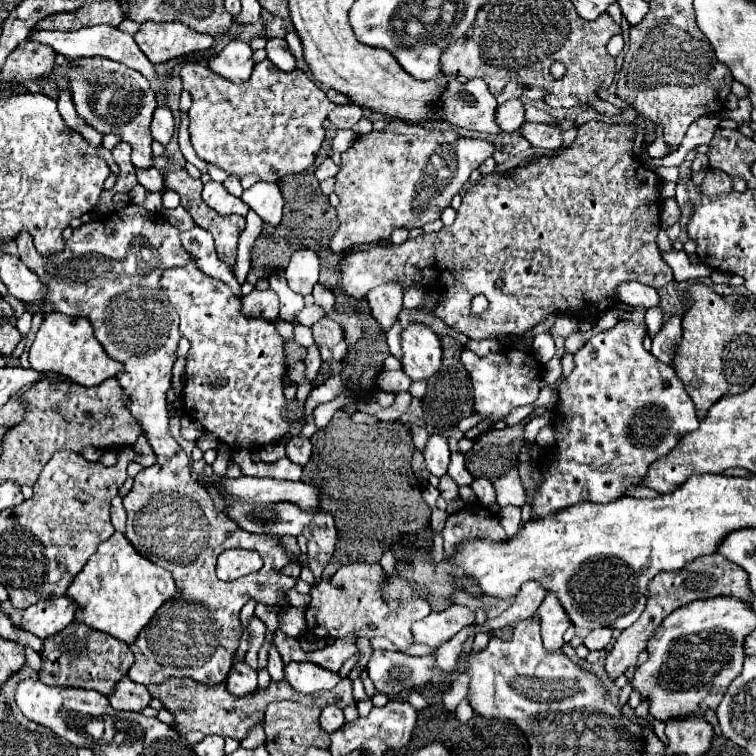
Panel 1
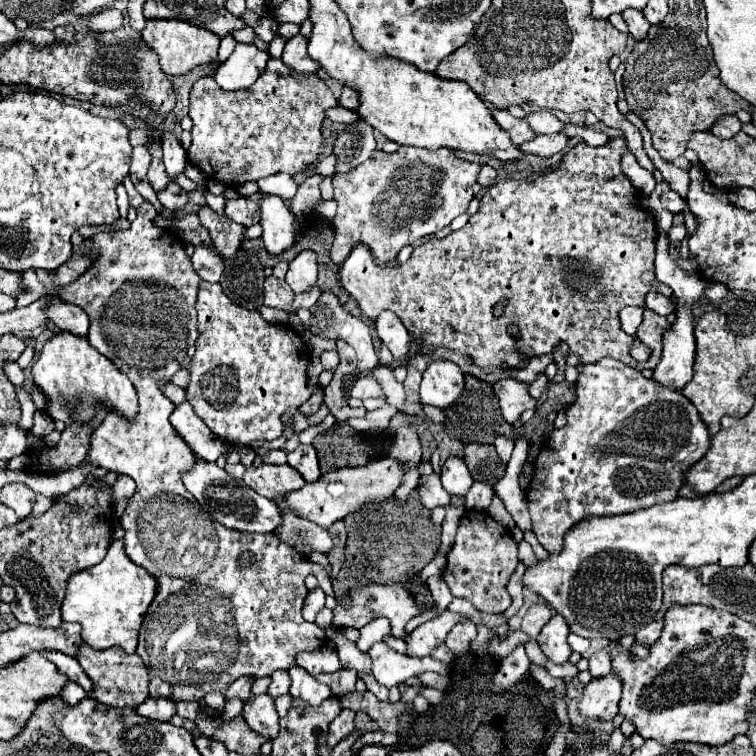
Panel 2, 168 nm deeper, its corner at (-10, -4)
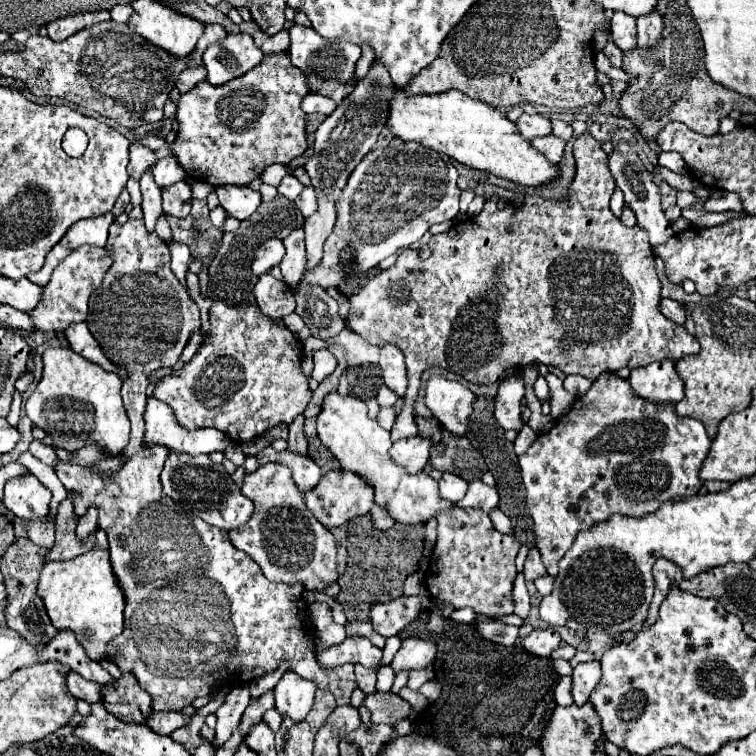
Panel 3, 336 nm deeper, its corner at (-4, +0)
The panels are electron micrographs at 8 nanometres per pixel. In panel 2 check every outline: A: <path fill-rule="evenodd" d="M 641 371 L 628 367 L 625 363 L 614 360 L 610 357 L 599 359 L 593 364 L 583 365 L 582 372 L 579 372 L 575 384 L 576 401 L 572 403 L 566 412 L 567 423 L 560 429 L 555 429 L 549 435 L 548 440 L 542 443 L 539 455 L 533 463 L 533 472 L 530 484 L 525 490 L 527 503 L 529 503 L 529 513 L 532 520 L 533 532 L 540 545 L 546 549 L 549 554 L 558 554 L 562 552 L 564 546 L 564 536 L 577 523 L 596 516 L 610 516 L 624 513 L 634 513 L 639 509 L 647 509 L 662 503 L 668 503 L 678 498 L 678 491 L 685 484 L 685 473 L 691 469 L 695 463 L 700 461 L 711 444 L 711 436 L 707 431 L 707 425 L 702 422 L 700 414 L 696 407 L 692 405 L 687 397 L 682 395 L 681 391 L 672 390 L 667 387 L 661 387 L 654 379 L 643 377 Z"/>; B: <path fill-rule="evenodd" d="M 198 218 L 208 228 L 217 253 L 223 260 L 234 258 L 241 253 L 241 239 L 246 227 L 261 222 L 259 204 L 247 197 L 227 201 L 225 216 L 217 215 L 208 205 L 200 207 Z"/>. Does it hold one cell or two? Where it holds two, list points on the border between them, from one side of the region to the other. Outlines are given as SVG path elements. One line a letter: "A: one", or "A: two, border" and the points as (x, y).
A: one
B: two, border (225, 215), (227, 218), (241, 224), (244, 228)

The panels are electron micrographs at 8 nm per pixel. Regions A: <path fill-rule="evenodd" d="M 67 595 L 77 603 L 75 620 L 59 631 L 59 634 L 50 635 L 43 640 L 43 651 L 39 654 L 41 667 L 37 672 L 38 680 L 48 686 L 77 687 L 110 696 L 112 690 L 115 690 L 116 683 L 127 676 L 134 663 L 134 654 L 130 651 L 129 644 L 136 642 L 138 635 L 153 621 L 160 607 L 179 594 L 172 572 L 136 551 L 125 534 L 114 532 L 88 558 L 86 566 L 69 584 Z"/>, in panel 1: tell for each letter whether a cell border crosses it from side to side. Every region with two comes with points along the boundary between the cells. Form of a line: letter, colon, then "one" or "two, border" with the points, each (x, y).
A: two, border (75, 620), (84, 622), (128, 644)

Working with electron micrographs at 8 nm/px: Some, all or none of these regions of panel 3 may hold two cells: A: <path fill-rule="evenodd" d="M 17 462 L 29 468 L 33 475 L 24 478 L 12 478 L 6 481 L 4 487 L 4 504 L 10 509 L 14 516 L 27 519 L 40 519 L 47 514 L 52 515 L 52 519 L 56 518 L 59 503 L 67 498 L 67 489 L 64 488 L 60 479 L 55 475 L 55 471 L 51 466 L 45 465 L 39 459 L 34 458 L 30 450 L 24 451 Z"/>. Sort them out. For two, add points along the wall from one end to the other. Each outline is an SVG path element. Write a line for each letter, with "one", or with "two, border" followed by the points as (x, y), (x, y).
A: two, border (33, 473), (52, 494), (48, 504), (48, 511), (50, 513)

